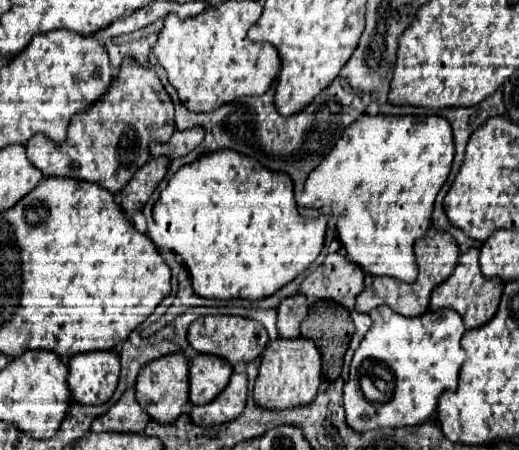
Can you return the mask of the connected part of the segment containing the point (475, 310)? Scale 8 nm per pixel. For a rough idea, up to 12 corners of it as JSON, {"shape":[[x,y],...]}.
{"shape":[[479,253],[459,257],[431,293],[431,311],[453,309],[465,329],[495,317],[503,283],[481,275]]}

